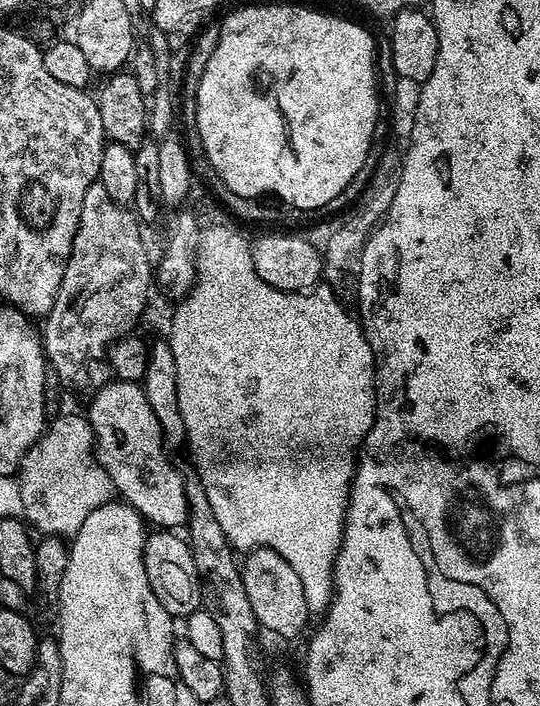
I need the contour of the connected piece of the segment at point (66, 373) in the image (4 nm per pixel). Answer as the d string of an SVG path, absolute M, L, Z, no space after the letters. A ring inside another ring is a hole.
M97 182L90 186L90 190L86 190L72 252L62 274L62 286L58 286L54 306L42 320L44 354L65 389L77 388L80 392L91 394L109 383L110 364L106 357L110 346L133 331L132 327L139 322L140 315L148 304L148 291L154 288L154 264L153 261L148 261L140 228L142 229L141 221L125 205L114 202L101 184Z

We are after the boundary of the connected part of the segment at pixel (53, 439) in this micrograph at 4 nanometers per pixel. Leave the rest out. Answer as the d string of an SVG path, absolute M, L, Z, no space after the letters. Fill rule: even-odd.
M64 412L49 421L37 444L24 455L16 479L19 482L23 517L44 536L75 536L87 515L111 503L116 494L113 480L97 460L92 427L81 413Z

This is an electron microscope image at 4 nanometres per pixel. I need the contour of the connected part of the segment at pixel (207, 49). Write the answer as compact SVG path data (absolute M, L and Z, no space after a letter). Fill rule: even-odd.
M209 22L204 25L202 29L195 35L192 46L189 50L188 63L182 71L184 77L184 85L181 86L180 92L178 88L178 120L179 123L184 123L182 126L182 136L192 136L192 154L196 156L196 163L193 164L193 169L197 177L204 179L204 184L210 191L216 195L216 200L228 212L233 212L240 220L253 220L256 224L276 224L280 220L281 209L267 208L267 203L257 203L256 200L247 200L238 194L234 194L234 190L227 188L216 176L216 172L208 165L207 160L204 159L204 147L200 141L200 135L196 129L196 115L198 114L198 82L202 82L202 73L205 72L206 66L210 62L210 57L214 55L214 49L218 47L218 34L220 33L220 25L216 22Z

